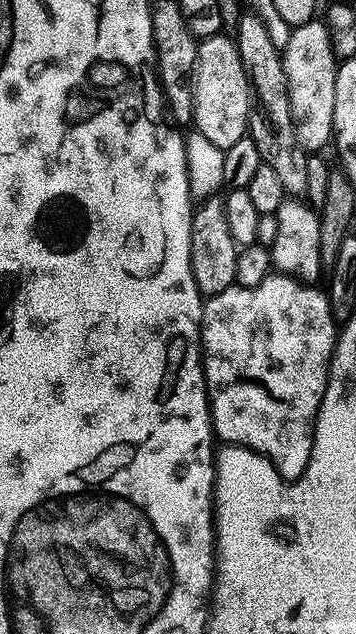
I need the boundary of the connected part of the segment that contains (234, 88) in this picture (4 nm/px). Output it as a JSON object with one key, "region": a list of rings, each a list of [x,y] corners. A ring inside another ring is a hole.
{"region":[[[230,35],[216,37],[203,37],[198,43],[198,61],[194,64],[192,74],[192,88],[194,91],[194,120],[193,128],[216,143],[216,147],[227,149],[239,142],[241,137],[247,136],[250,125],[250,101],[252,105],[252,86],[249,77],[246,76],[246,68],[240,59],[240,51]]]}

